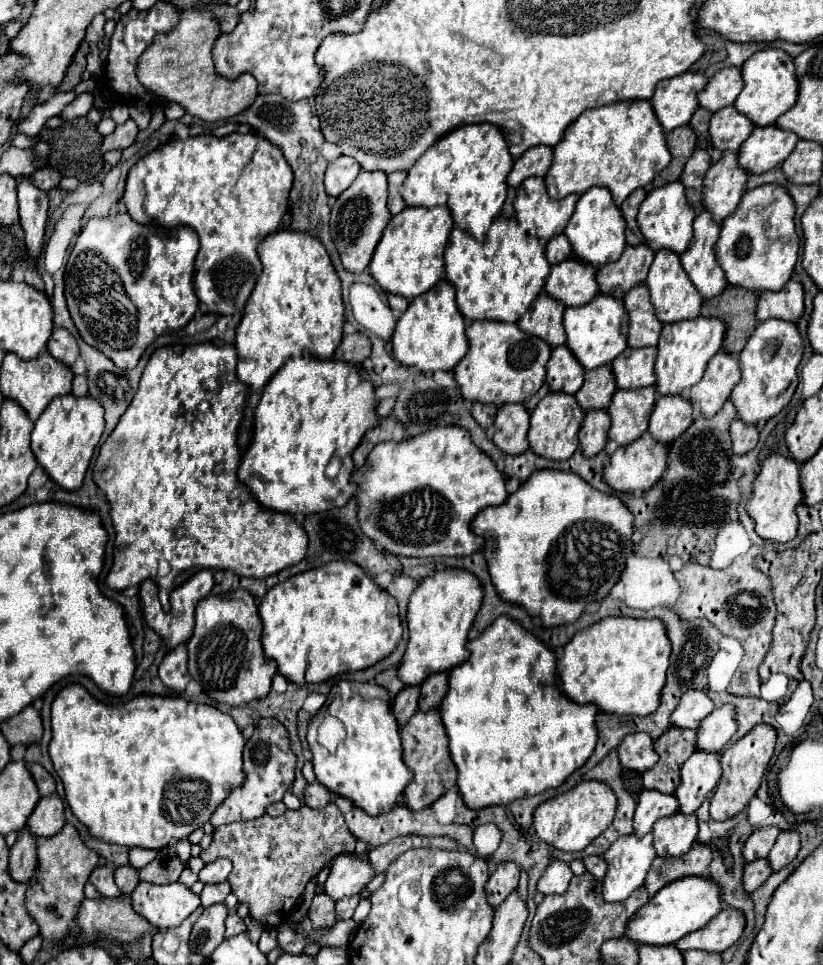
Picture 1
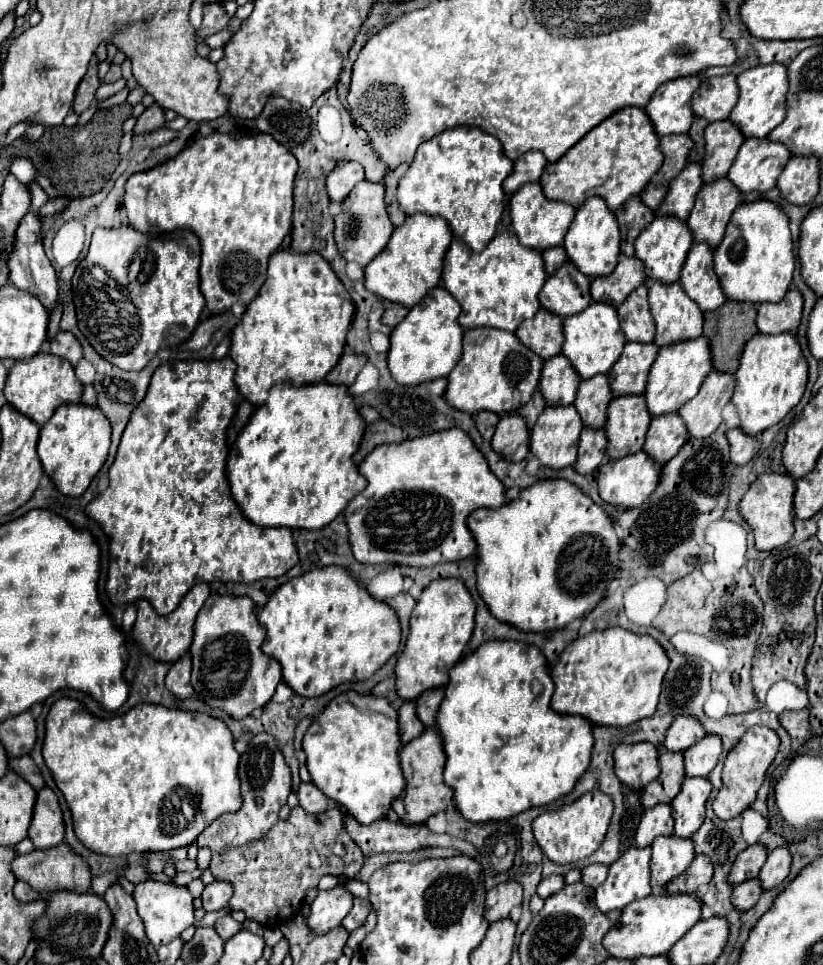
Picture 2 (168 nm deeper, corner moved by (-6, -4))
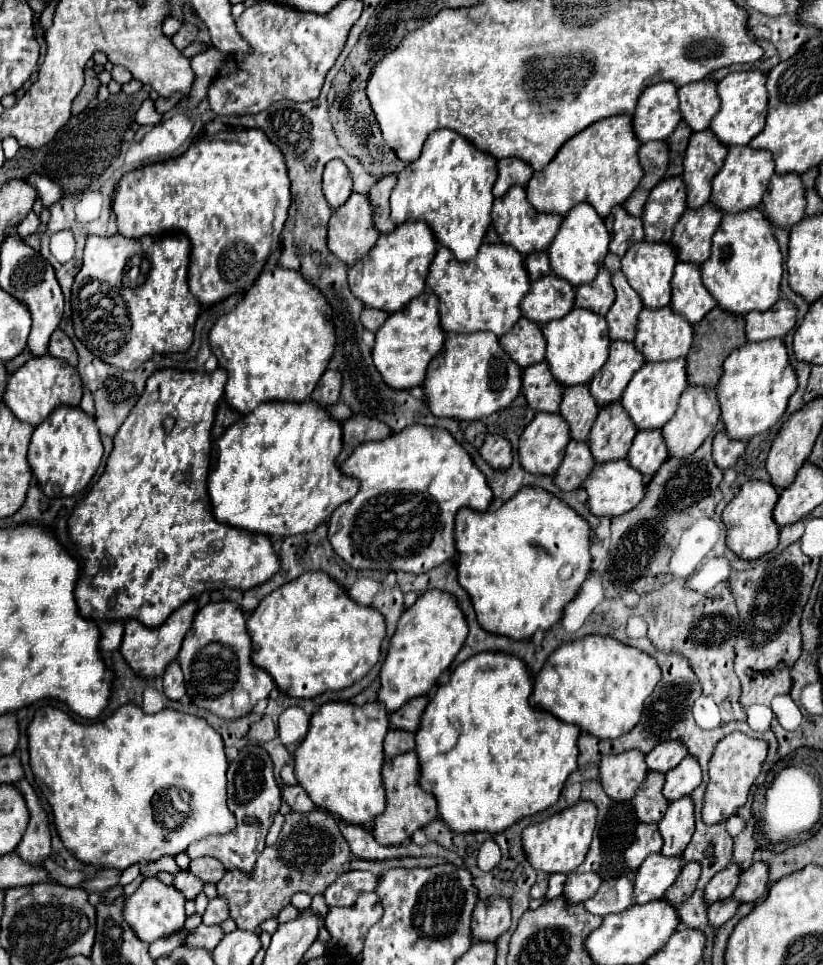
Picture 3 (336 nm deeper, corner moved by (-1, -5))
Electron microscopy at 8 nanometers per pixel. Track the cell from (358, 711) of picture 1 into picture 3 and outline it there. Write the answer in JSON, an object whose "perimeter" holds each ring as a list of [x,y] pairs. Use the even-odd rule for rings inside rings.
{"perimeter":[[[329,701],[311,717],[311,727],[295,751],[295,775],[311,801],[351,825],[367,825],[383,813],[387,799],[381,767],[383,739],[389,731],[389,713],[379,703],[353,705]]]}

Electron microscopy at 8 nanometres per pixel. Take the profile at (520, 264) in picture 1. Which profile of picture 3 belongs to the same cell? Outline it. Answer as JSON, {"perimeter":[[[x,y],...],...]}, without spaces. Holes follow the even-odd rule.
{"perimeter":[[[483,243],[473,261],[457,261],[445,247],[437,249],[437,255],[429,267],[427,285],[439,297],[441,327],[447,333],[477,333],[491,331],[497,337],[513,329],[521,319],[521,301],[531,289],[523,255],[503,243]]]}

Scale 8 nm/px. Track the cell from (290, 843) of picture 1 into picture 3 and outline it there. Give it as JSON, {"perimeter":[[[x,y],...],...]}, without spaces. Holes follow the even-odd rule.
{"perimeter":[[[315,809],[311,813],[289,813],[285,817],[285,825],[279,833],[275,845],[265,847],[251,873],[227,871],[223,879],[217,883],[217,893],[229,901],[231,919],[237,923],[239,929],[257,931],[259,923],[271,917],[277,917],[279,911],[291,903],[293,893],[305,891],[309,895],[321,895],[341,873],[349,871],[351,863],[351,849],[343,835],[339,833],[337,819],[323,811]],[[287,863],[315,863],[307,867],[287,865]]]}

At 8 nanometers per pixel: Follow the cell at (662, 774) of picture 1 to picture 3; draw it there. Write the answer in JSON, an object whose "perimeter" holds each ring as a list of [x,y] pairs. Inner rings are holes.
{"perimeter":[[[647,773],[645,783],[639,787],[637,795],[633,797],[633,807],[635,813],[641,821],[661,821],[663,813],[667,811],[669,803],[663,797],[663,773]]]}

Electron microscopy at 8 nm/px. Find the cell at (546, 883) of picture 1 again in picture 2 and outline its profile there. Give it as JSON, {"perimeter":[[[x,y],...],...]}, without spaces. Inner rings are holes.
{"perimeter":[[[552,874],[548,878],[542,878],[542,882],[538,884],[538,896],[540,898],[548,898],[548,896],[560,892],[560,886],[564,886],[564,880],[558,874]]]}

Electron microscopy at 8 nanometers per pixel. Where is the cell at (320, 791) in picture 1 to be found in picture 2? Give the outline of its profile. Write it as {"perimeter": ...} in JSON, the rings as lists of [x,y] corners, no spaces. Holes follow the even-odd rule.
{"perimeter":[[[300,782],[298,786],[298,800],[300,800],[300,806],[310,814],[324,812],[330,804],[328,798],[314,784],[306,784],[306,782]]]}

